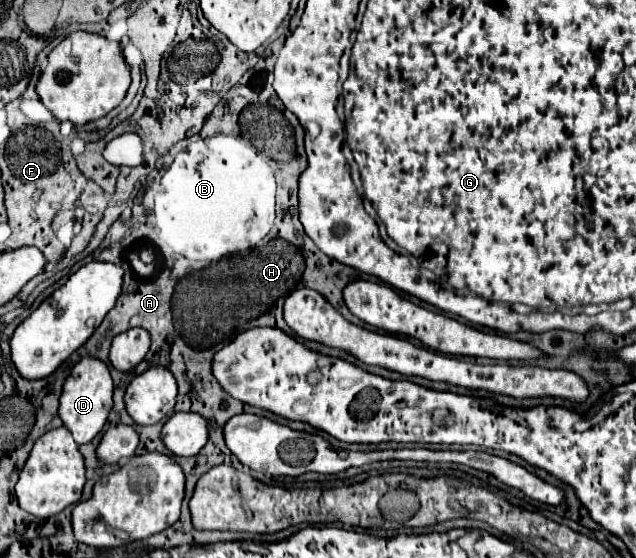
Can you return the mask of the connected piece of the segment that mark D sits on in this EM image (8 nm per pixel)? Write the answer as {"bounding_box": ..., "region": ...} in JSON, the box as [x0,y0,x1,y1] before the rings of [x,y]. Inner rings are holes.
{"bounding_box":[60,358,112,444],"region":[[[82,358],[80,362],[73,365],[72,374],[64,382],[64,392],[60,396],[60,418],[64,426],[72,432],[76,444],[88,444],[96,434],[102,432],[106,418],[112,410],[112,376],[108,370],[108,364],[98,358]]]}

